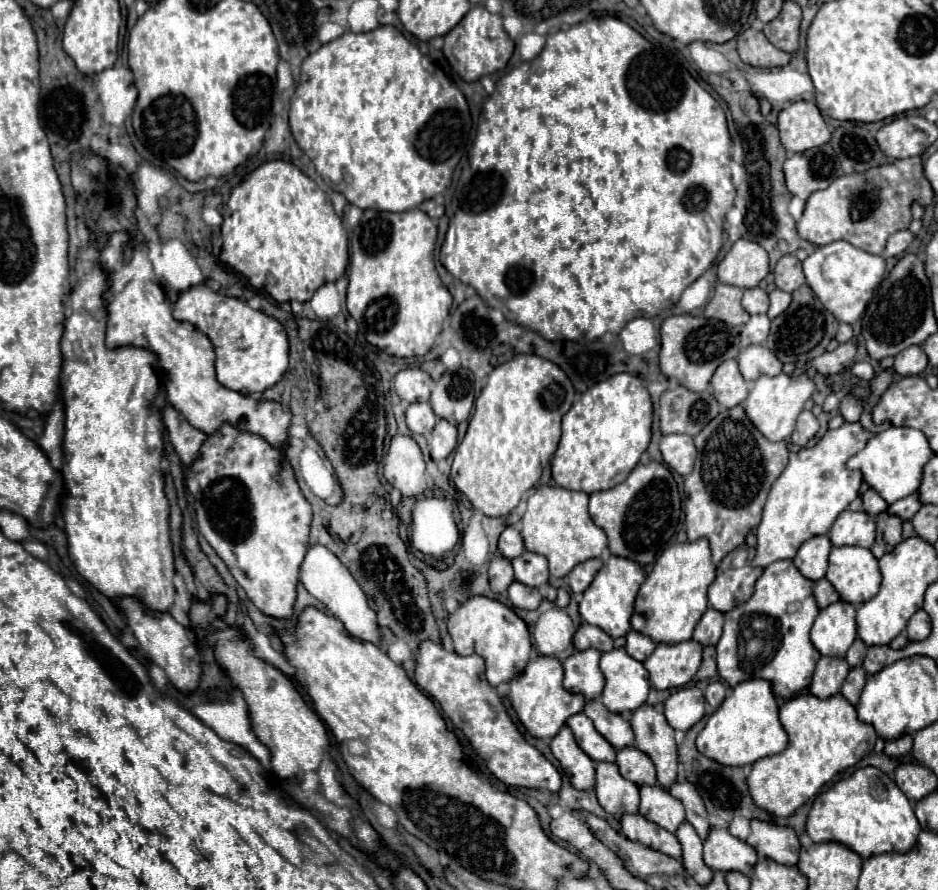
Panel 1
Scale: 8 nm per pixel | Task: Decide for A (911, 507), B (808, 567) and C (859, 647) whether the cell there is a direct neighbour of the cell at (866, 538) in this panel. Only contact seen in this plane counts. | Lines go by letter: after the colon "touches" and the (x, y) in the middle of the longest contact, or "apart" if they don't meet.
A: apart
B: touches (830, 540)
C: apart

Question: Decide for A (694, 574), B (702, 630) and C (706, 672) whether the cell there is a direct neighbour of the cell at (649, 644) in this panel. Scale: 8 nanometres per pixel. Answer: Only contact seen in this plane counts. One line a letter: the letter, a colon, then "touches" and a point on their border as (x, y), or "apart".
A: touches (645, 634)
B: apart
C: apart

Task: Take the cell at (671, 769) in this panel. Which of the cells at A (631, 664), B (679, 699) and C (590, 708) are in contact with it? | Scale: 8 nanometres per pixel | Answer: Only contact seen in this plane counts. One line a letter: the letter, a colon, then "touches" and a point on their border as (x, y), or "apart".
A: touches (636, 708)
B: touches (666, 720)
C: touches (632, 729)

